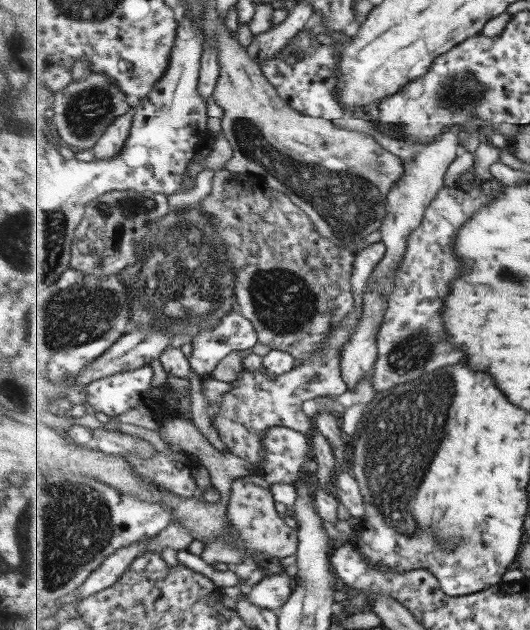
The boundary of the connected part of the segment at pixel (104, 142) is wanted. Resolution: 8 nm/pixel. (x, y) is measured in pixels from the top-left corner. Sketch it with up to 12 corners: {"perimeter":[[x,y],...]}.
{"perimeter":[[136,115],[116,118],[93,148],[96,161],[111,159],[127,143]]}

